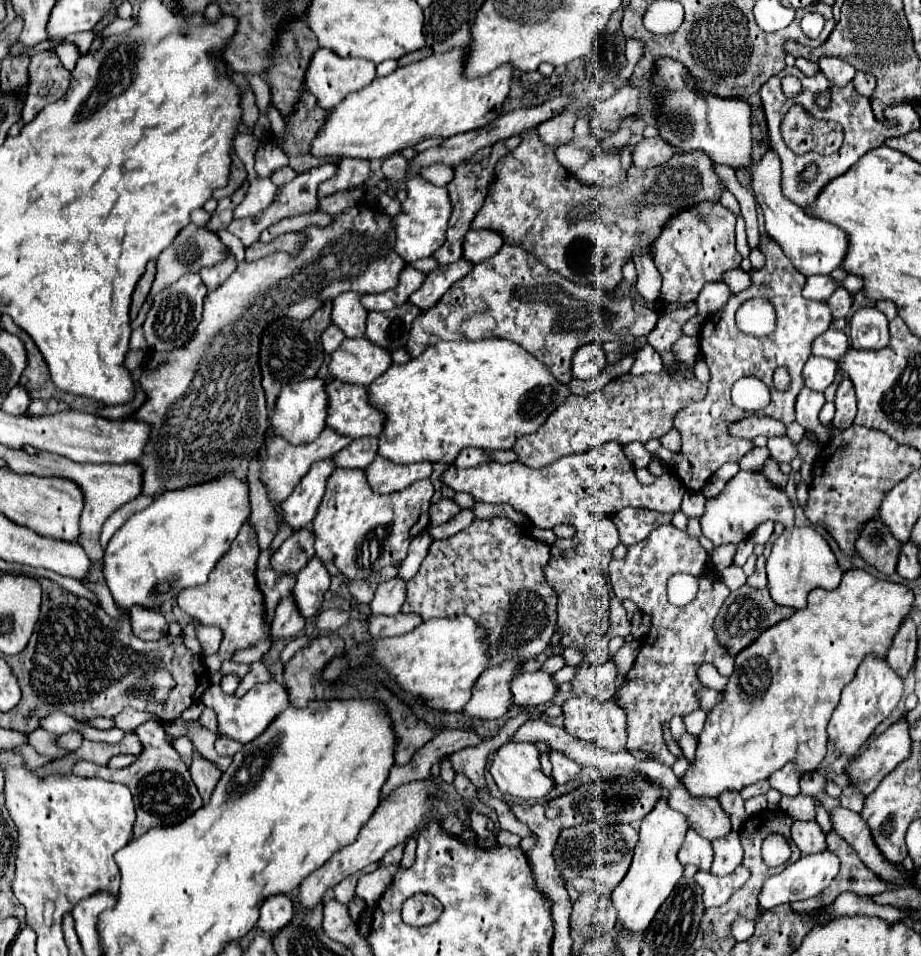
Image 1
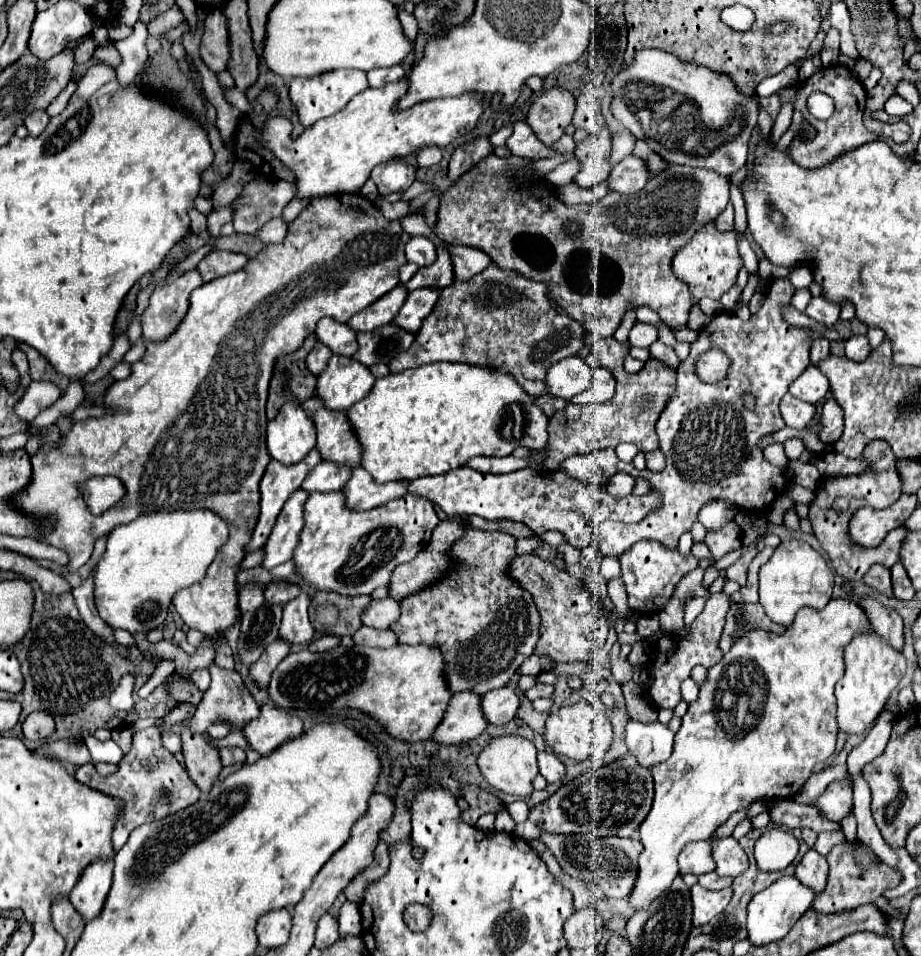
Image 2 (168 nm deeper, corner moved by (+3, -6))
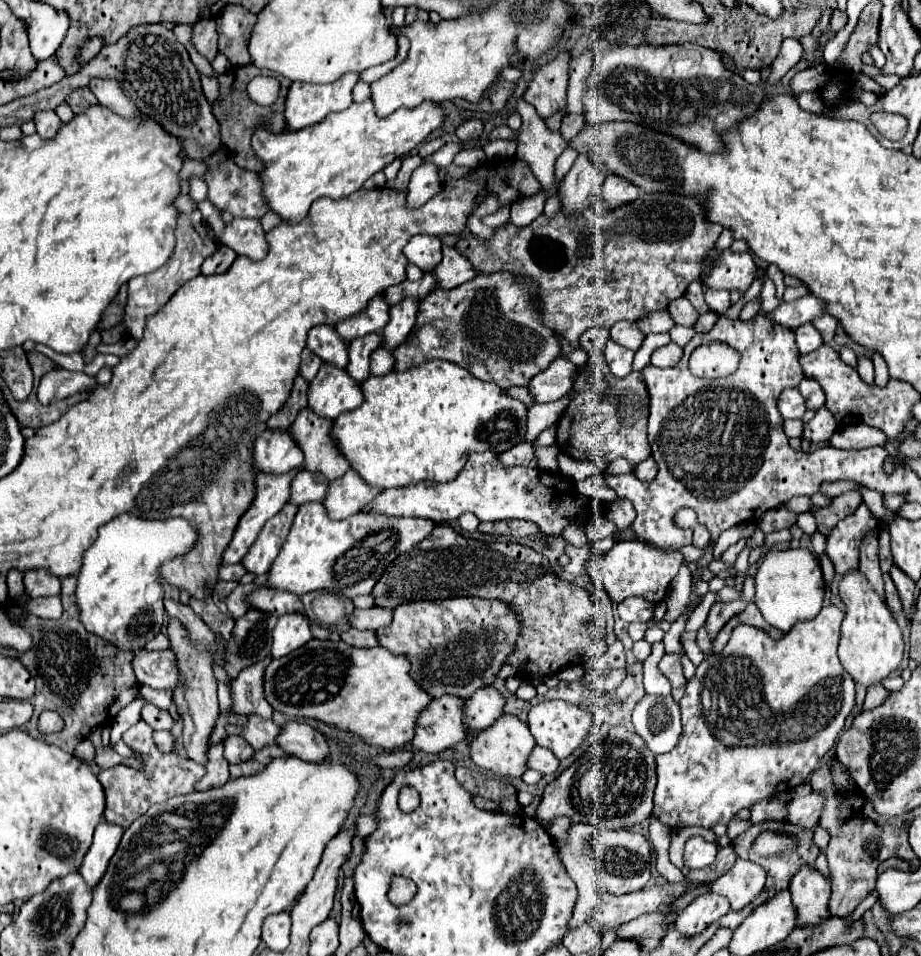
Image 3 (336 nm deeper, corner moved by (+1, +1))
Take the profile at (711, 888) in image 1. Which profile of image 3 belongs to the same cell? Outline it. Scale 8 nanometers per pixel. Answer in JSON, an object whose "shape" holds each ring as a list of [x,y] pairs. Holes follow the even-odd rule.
{"shape":[[[706,893],[702,897],[694,899],[694,903],[690,903],[690,907],[686,907],[686,911],[682,911],[682,915],[678,915],[676,929],[684,937],[694,937],[694,935],[702,933],[708,925],[716,923],[728,911],[730,911],[730,903],[726,903],[726,899],[722,899],[722,895]]]}

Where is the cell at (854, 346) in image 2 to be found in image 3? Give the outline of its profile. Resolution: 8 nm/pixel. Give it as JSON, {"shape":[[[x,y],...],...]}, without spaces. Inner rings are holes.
{"shape":[[[866,357],[858,359],[858,373],[864,383],[874,383],[874,365],[870,359],[866,359]]]}

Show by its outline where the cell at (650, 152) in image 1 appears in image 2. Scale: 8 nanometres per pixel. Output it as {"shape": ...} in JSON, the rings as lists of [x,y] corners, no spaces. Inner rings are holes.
{"shape":[[[626,156],[622,162],[618,162],[610,172],[610,188],[622,194],[638,192],[646,186],[650,180],[650,170],[646,162],[638,156]]]}

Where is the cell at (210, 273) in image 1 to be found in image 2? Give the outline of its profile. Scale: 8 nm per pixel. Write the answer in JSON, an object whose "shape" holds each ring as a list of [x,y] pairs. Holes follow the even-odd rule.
{"shape":[[[212,250],[200,264],[198,272],[202,274],[204,282],[210,282],[214,278],[226,276],[230,272],[240,270],[248,262],[248,256],[238,252],[226,252],[226,250]]]}

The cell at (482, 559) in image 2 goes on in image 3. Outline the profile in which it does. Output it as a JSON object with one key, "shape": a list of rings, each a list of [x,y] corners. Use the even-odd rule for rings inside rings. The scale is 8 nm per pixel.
{"shape":[[[442,599],[442,601],[420,601],[420,603],[404,603],[394,609],[394,619],[390,627],[382,627],[376,631],[378,645],[388,649],[394,655],[404,655],[410,661],[410,677],[432,697],[454,695],[460,699],[468,699],[480,687],[492,685],[496,673],[506,661],[506,655],[514,649],[514,641],[522,629],[514,611],[510,611],[502,601],[488,599]]]}

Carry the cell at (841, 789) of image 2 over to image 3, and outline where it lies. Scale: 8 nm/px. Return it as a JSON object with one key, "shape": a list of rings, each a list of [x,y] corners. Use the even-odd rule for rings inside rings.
{"shape":[[[810,793],[806,797],[792,797],[786,805],[786,821],[800,827],[800,829],[812,829],[818,823],[818,811],[822,811],[822,795]]]}

